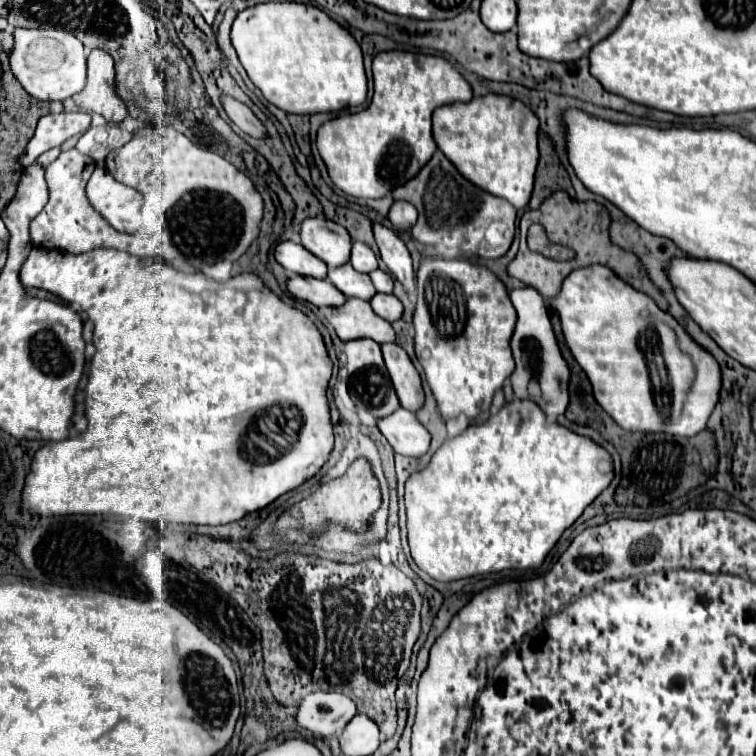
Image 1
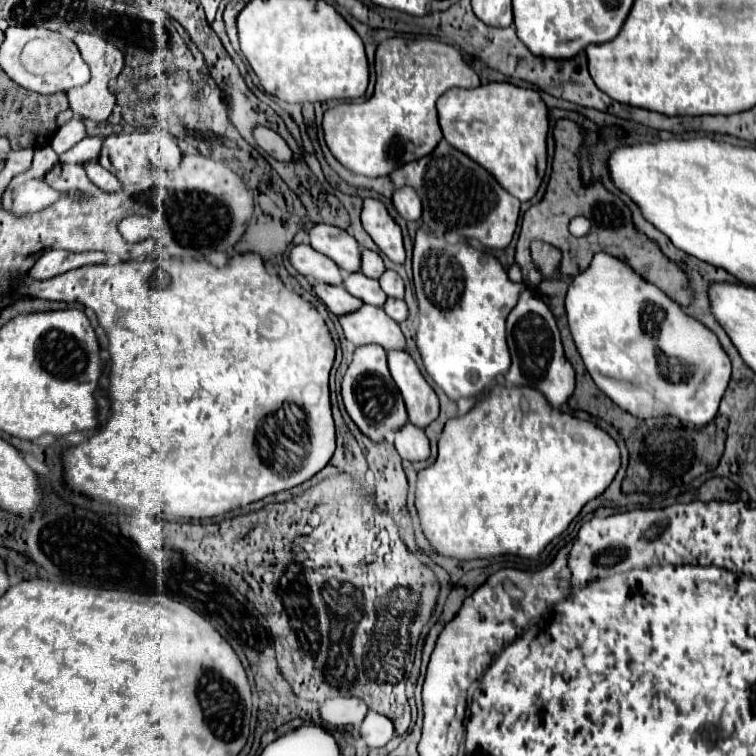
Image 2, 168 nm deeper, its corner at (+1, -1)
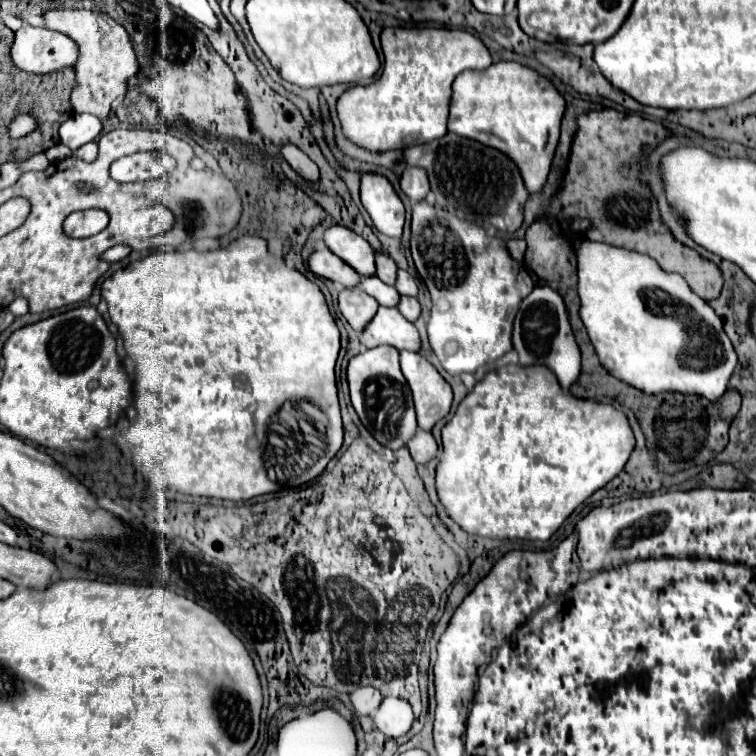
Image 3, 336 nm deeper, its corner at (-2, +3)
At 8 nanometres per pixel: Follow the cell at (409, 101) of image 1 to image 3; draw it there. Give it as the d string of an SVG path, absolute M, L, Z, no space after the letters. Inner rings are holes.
M386 27L380 41L384 53L382 77L372 85L348 89L336 103L344 137L370 153L424 145L444 137L452 81L462 71L488 69L492 65L488 49L466 31L436 27Z

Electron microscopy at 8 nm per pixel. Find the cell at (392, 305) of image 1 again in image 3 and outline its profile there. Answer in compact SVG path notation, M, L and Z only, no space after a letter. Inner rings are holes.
M402 295L400 297L400 303L398 303L398 311L408 319L408 321L416 321L420 317L420 303L416 297L406 297Z

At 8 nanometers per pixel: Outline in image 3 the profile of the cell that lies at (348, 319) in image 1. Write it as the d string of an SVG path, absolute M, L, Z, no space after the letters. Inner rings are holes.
M378 307L372 321L360 333L360 343L364 347L378 347L384 343L398 351L420 349L420 337L414 323L406 321L396 307Z

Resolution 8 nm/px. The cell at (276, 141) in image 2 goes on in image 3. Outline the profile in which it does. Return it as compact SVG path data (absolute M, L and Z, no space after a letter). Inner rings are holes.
M292 143L282 145L280 147L280 155L290 163L290 167L298 175L302 175L308 181L316 181L316 177L318 177L318 165L304 151L300 151L296 145L292 145Z

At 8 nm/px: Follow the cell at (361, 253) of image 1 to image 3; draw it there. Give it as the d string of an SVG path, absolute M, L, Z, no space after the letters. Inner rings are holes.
M376 253L376 275L378 275L384 283L394 285L394 281L396 281L396 271L398 271L398 267L396 267L396 263L394 263L394 259L392 259L390 255L386 255L386 253Z

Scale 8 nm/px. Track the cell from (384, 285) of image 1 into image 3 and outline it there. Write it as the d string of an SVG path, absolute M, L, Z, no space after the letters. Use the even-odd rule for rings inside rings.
M398 269L398 277L396 277L396 285L394 287L396 287L396 291L400 295L416 295L418 293L418 287L416 287L414 279L402 269Z

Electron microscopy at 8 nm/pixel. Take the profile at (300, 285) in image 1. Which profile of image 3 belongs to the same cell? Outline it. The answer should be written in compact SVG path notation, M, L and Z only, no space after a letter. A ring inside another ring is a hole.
M360 287L342 289L338 301L340 301L342 315L352 325L352 329L358 333L360 333L360 329L364 329L364 325L368 325L368 321L374 317L374 313L378 309L376 299L364 295Z

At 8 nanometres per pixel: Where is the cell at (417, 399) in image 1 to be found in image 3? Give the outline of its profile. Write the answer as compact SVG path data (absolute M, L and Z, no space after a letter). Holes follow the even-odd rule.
M400 351L400 369L412 389L418 427L430 431L452 405L452 389L442 375L418 353Z

